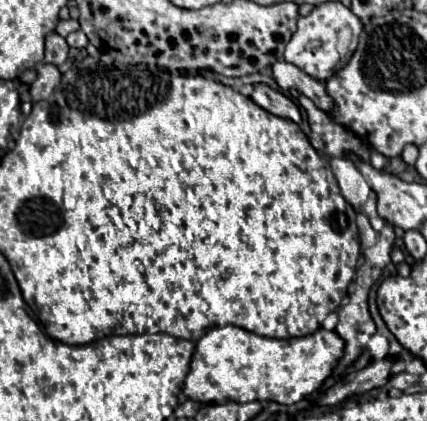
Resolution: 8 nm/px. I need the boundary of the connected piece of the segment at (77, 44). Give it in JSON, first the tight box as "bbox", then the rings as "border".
{"bbox":[66,30,88,48],"border":[[[76,30],[76,32],[68,34],[68,36],[66,36],[66,42],[68,42],[68,46],[72,46],[72,48],[86,48],[86,46],[88,46],[88,38],[86,38],[86,34],[84,34],[82,30]]]}

